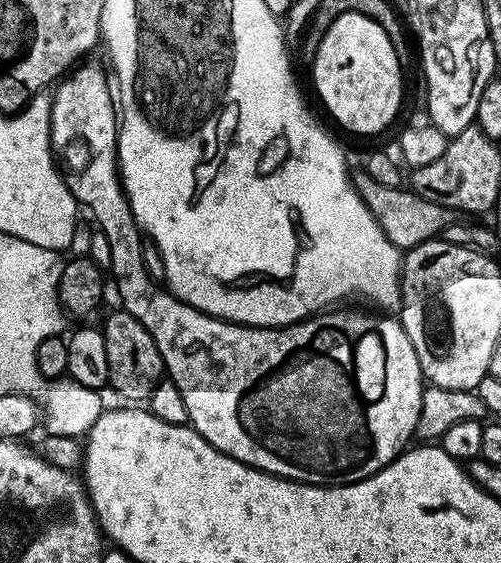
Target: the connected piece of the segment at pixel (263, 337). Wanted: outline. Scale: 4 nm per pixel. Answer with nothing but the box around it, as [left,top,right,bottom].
[50,65,426,486]

